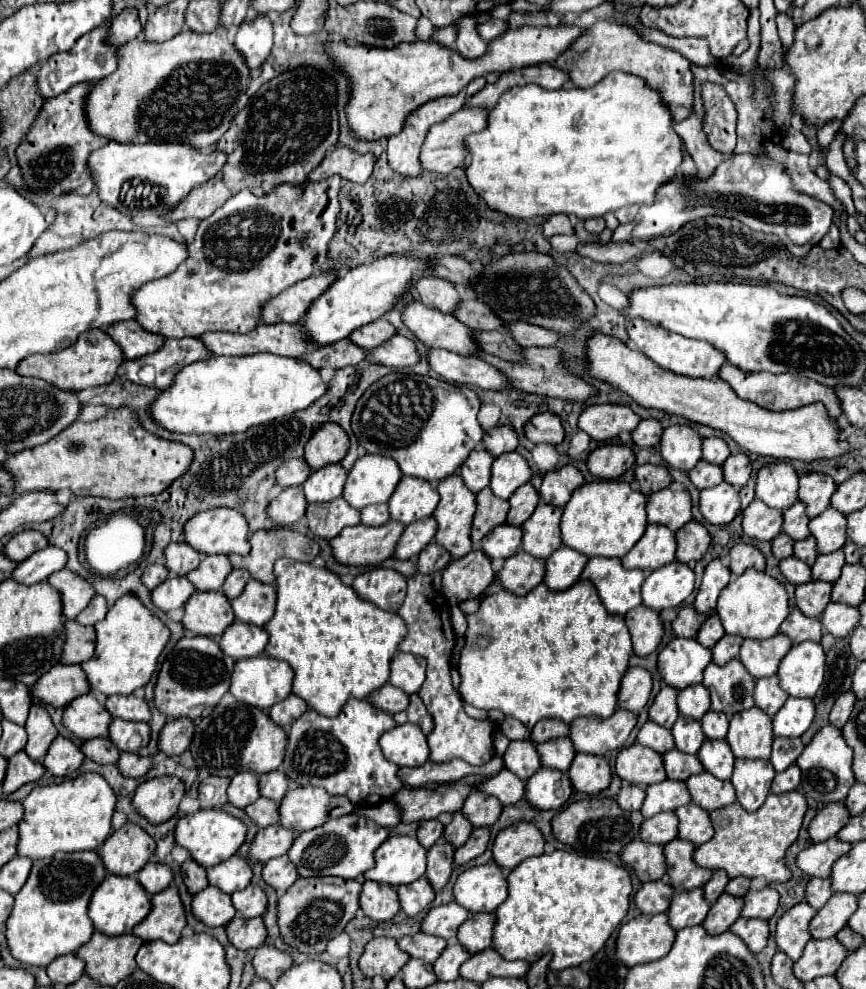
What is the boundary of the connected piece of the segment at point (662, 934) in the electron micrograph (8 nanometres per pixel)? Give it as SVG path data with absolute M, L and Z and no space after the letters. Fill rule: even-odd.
M666 914L636 916L620 928L616 956L628 968L654 962L670 952L674 934L676 932L666 922Z

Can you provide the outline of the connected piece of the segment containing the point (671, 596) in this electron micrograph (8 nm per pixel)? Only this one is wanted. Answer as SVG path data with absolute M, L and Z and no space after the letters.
M682 562L666 564L654 570L642 584L642 604L652 610L676 608L694 590L694 572Z

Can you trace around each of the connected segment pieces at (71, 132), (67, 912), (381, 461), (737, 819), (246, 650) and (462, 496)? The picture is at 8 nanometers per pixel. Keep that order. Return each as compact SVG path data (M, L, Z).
M82 82L50 98L46 106L42 106L42 112L30 128L30 134L22 140L22 146L16 150L18 164L34 192L58 196L64 192L90 194L94 190L94 178L88 168L88 158L96 148L108 144L110 140L90 130L86 118L86 96L90 88L90 82Z
M78 852L78 854L56 854L54 858L42 858L42 862L34 862L34 866L32 866L32 870L30 870L30 878L28 878L28 882L22 886L22 890L14 896L16 898L16 902L14 902L14 908L12 908L12 914L8 916L8 920L6 920L6 940L8 940L8 948L10 948L10 952L12 952L12 956L16 958L16 960L20 960L22 964L28 964L28 966L48 966L54 958L58 958L58 956L64 956L64 954L70 954L70 952L76 952L82 944L86 944L88 940L90 940L90 936L92 936L92 932L94 932L94 928L92 928L92 922L90 922L90 918L88 918L88 914L86 914L86 908L88 908L88 902L90 902L90 896L92 896L92 892L94 892L94 888L104 880L104 876L106 876L106 870L104 870L104 866L102 866L102 862L100 862L100 858L96 856L96 852Z
M366 454L358 458L348 472L348 480L342 498L356 510L370 504L386 502L402 474L392 458L382 458L380 454Z
M798 792L768 794L762 808L756 812L742 810L736 802L710 812L714 828L712 840L696 846L694 862L706 870L724 870L730 878L762 876L766 882L786 882L790 870L784 866L784 852L798 838L798 830L806 812L806 798Z
M234 620L220 636L218 646L226 656L234 660L252 658L262 654L266 646L266 632L254 624L244 624Z
M458 474L438 482L436 490L440 494L440 504L434 510L434 520L438 522L438 530L436 530L436 536L434 536L432 542L442 546L444 550L448 550L452 560L464 558L466 554L472 552L470 526L472 526L472 518L474 518L474 512L476 512L476 494L470 494L470 490L466 490L466 486L464 486L464 482Z

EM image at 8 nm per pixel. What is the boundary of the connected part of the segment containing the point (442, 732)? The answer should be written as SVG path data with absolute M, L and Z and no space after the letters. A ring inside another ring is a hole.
M416 572L412 578L408 578L408 594L398 614L404 618L408 626L408 634L400 642L398 652L410 652L416 656L424 656L428 660L426 680L418 690L418 696L422 698L422 702L426 704L428 712L434 718L434 730L428 734L428 746L430 746L428 760L436 764L444 764L454 758L462 758L474 766L486 764L494 756L494 744L492 744L494 722L474 720L464 712L464 706L452 684L452 674L450 674L450 656L456 644L456 636L450 624L450 606L446 598L432 588L430 576Z

